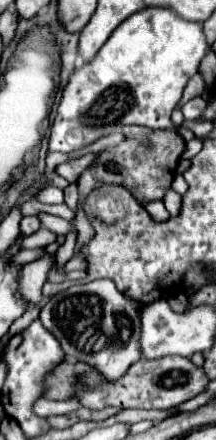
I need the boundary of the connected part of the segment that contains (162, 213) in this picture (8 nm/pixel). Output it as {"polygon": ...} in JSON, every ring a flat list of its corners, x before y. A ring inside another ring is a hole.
{"polygon":[[153,202,153,204,147,204,145,210,149,212,149,216,155,220,155,222,165,222,169,218,169,212,165,210,165,206,161,202]]}

